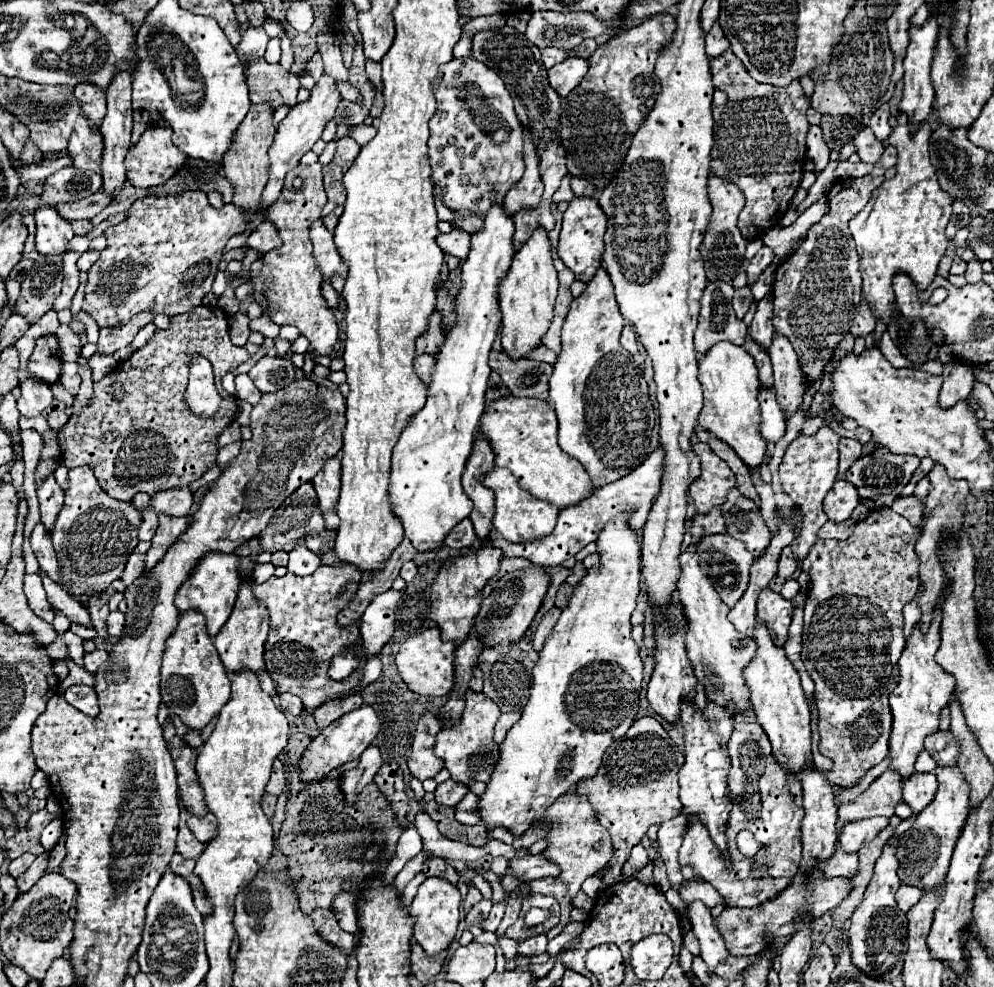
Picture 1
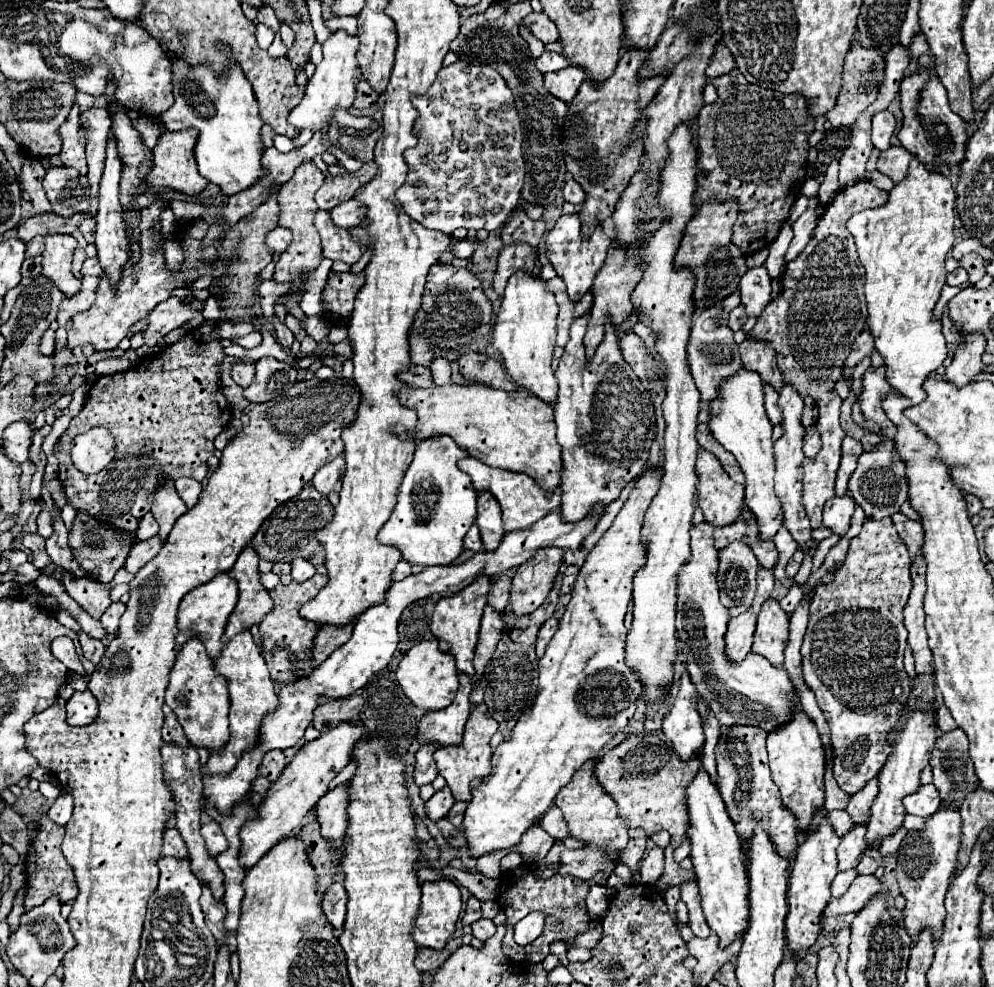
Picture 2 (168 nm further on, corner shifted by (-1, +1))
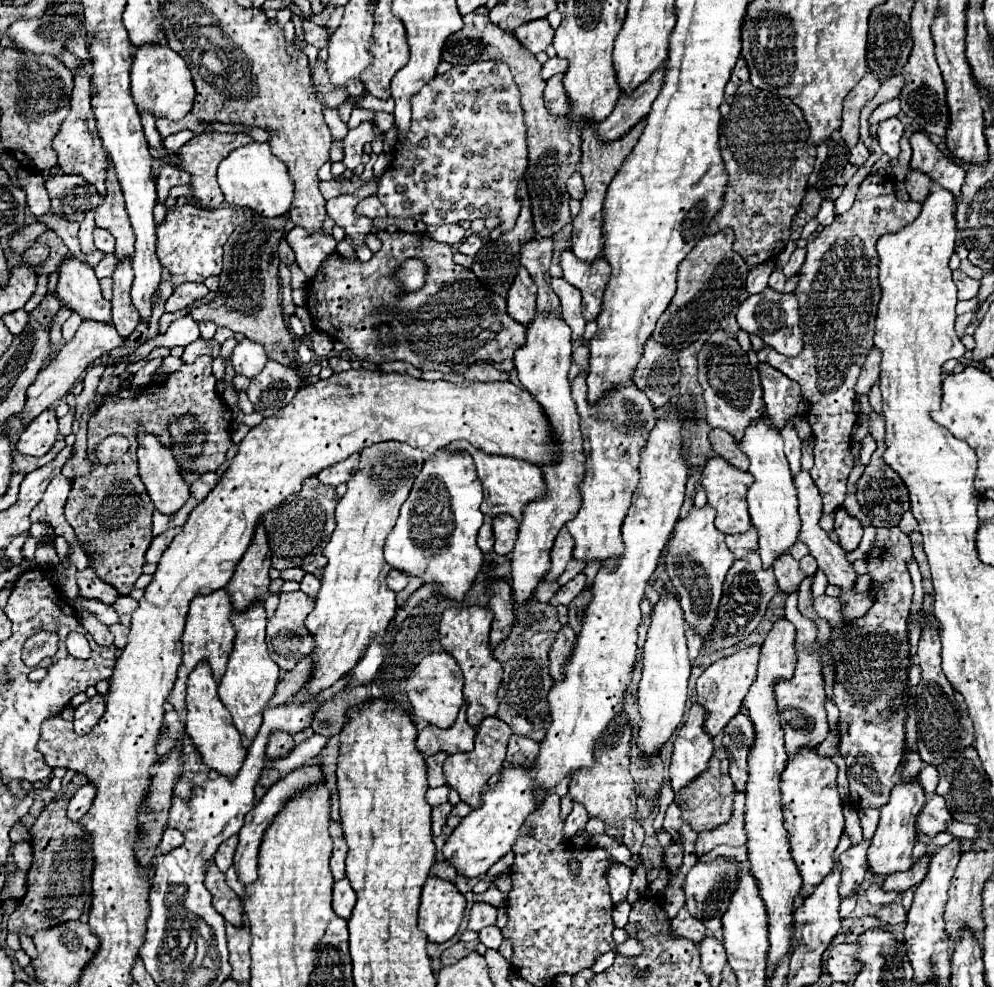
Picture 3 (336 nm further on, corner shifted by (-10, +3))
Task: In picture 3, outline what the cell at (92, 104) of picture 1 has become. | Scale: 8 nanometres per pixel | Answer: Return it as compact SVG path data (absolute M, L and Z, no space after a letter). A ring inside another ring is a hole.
M109 162L107 172L107 196L103 198L103 204L95 210L95 222L99 228L105 228L115 238L115 256L121 258L133 258L135 252L135 236L129 224L129 216L125 212L125 202L121 196L121 188L117 184L117 176L113 170L113 164Z

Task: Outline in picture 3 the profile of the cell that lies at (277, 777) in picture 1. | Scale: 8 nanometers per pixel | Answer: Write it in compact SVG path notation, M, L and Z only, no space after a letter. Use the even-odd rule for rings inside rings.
M283 730L273 732L273 734L269 736L265 754L267 754L269 760L281 758L281 756L285 756L285 754L293 748L293 744L295 744L295 742L293 742L293 736L291 736L291 734L287 734L287 732L283 732Z

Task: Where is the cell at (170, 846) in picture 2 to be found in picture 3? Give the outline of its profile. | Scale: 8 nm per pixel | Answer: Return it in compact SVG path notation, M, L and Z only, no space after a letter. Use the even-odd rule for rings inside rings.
M167 828L163 832L163 840L159 844L159 850L165 854L165 852L171 852L173 848L177 848L181 844L183 844L183 834L179 830L175 830L175 828Z

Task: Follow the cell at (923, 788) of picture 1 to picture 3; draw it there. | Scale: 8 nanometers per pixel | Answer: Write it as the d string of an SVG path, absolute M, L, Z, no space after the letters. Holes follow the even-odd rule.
M933 796L927 800L927 804L923 806L919 818L917 818L917 828L927 834L929 838L937 836L939 832L945 832L947 826L953 822L947 806L945 806L945 800L941 796Z

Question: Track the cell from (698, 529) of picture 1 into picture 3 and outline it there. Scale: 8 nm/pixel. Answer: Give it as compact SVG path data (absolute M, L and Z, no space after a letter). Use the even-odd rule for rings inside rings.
M751 528L749 532L737 534L737 536L727 536L725 540L727 540L729 550L735 554L735 558L741 558L747 552L757 550L757 530L755 528Z

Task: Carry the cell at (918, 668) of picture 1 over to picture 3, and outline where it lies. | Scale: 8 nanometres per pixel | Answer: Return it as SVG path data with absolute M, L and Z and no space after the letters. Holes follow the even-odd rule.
M901 782L893 788L889 804L881 808L881 820L871 838L867 852L867 866L875 876L889 876L895 872L905 872L911 868L911 850L915 846L915 818L925 804L925 794L919 782Z

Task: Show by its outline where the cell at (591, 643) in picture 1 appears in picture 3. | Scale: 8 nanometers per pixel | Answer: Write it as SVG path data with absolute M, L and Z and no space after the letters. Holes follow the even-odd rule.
M671 410L663 418L659 418L653 432L649 432L647 444L641 448L641 464L639 464L641 480L637 484L633 504L629 506L629 512L627 512L627 516L623 520L623 528L621 528L623 542L625 542L625 554L621 556L621 560L615 568L611 562L601 566L601 570L591 586L593 600L583 616L583 630L577 636L577 646L575 646L569 662L565 664L565 680L555 682L549 692L551 726L545 734L545 740L541 742L541 752L531 768L509 766L507 770L503 770L503 774L501 774L503 778L489 792L483 794L483 806L479 810L473 810L469 816L465 816L459 822L459 826L451 832L451 836L447 838L447 842L443 846L443 856L457 870L457 874L461 874L465 878L477 878L477 876L483 876L497 860L501 860L511 850L511 846L517 838L517 832L519 832L521 824L525 822L525 816L535 812L533 788L545 786L547 792L551 792L551 788L557 782L561 782L567 774L573 774L577 768L589 768L593 764L593 744L595 744L597 736L621 710L623 696L625 696L627 684L631 682L633 664L637 658L637 626L641 622L639 602L645 596L647 580L651 578L651 574L657 568L659 554L665 548L671 530L673 530L675 522L679 520L679 510L683 506L685 484L687 484L691 466L689 466L687 458L683 456L685 440L683 440L681 430L683 430L683 422L691 420L691 418L695 418L693 412Z

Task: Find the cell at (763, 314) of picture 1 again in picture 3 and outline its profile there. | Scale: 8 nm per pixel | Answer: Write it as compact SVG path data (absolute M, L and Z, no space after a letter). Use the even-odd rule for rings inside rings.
M767 364L759 366L759 376L763 386L765 410L769 414L769 420L773 422L773 428L779 428L781 432L785 424L797 414L797 406L801 402L799 384L795 380L789 380L775 368L769 368Z

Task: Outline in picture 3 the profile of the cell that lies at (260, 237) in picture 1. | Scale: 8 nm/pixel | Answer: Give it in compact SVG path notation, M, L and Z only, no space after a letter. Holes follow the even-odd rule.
M295 226L287 234L287 242L289 242L289 246L295 252L299 268L309 278L315 276L317 268L323 262L323 256L331 254L335 250L335 246L337 246L335 238L331 234L327 234L325 230L321 230L321 232L307 232L305 228L299 228L299 226Z

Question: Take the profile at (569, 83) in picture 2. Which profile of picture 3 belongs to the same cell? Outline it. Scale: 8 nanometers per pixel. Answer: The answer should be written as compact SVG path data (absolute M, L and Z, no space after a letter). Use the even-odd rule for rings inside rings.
M555 74L545 88L545 106L553 116L565 116L569 112L569 102L567 102L569 98L565 96L561 80L563 80L563 74Z

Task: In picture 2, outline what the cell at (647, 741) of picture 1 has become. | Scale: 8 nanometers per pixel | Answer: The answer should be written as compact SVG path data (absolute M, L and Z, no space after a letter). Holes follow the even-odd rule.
M648 732L640 736L628 736L596 762L594 776L600 786L614 798L620 818L624 818L628 826L630 842L620 852L620 862L630 866L633 884L642 884L638 864L644 856L646 842L654 832L668 830L676 842L676 838L688 830L688 814L684 814L684 786L696 776L698 766L698 758L680 760L668 742L660 740L658 734Z

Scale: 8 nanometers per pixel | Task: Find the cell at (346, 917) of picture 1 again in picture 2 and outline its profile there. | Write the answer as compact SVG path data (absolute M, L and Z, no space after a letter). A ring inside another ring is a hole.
M336 882L326 890L326 894L322 898L322 910L328 918L328 922L336 928L336 932L340 932L344 928L346 902L348 902L346 890L342 884L336 884Z

